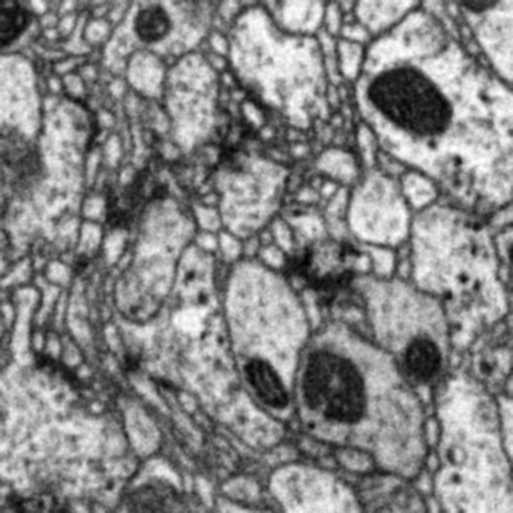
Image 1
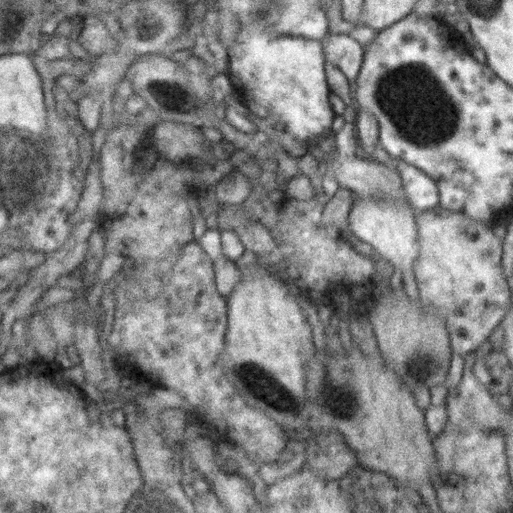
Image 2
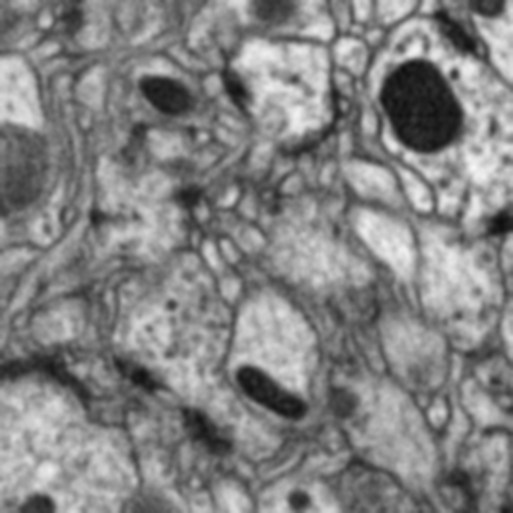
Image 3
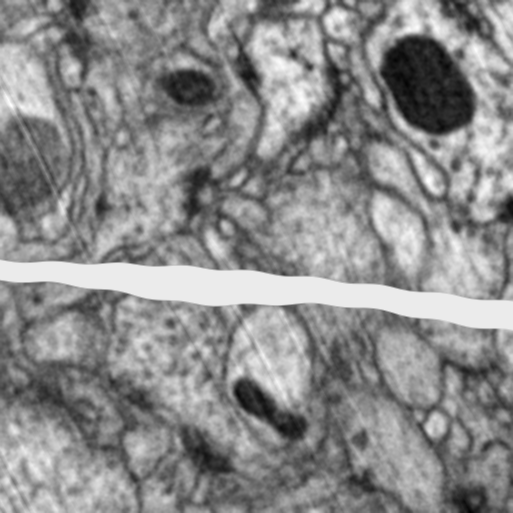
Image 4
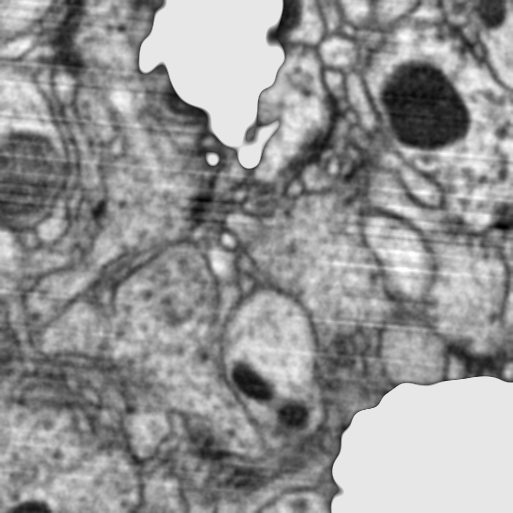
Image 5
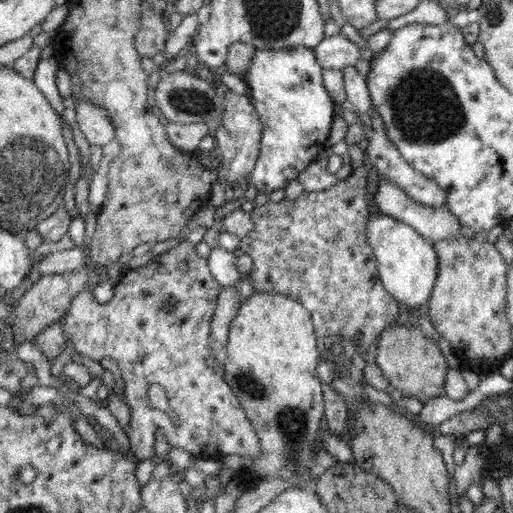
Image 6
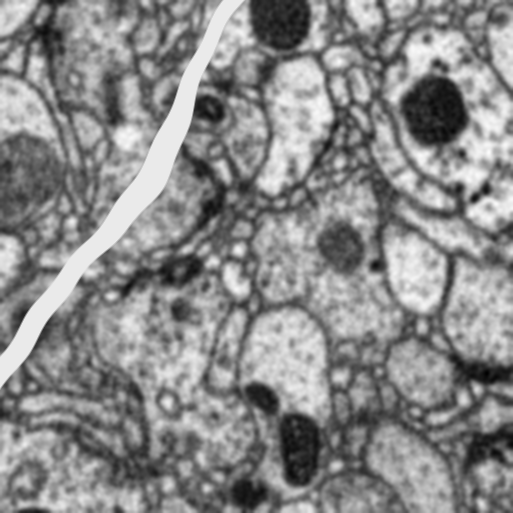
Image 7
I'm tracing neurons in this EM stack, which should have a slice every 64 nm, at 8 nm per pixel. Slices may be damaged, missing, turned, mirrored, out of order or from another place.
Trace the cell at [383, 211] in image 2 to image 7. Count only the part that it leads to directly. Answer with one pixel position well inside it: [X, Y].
[418, 272]

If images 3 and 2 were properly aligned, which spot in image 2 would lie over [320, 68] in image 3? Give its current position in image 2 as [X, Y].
[313, 67]

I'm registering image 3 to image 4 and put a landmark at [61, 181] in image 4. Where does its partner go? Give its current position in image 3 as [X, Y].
[50, 186]

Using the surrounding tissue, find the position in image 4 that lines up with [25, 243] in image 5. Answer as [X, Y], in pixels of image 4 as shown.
[28, 235]

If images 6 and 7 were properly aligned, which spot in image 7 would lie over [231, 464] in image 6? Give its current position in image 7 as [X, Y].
[243, 472]

